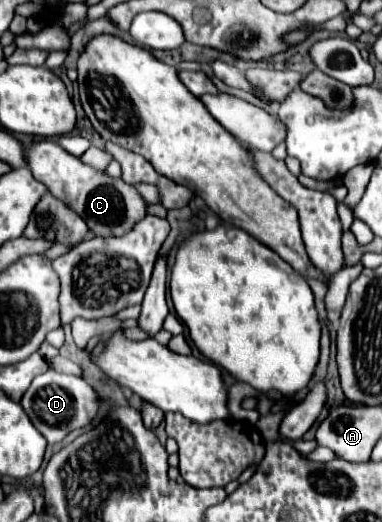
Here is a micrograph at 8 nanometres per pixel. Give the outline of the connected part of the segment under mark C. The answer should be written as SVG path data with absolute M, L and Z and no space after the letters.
M53 141L35 143L29 151L25 151L25 157L33 177L41 181L53 197L65 201L69 209L75 209L95 237L123 237L147 215L147 205L133 185L111 177L105 171L93 169L83 163L81 157L67 153Z

